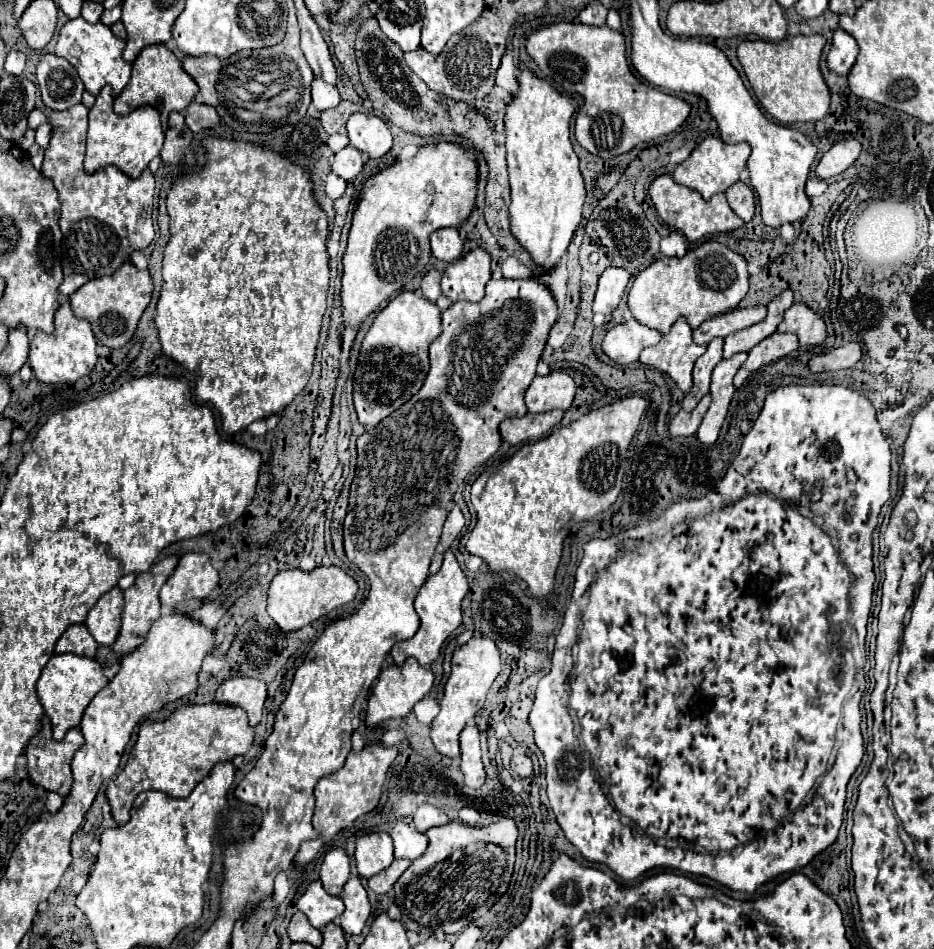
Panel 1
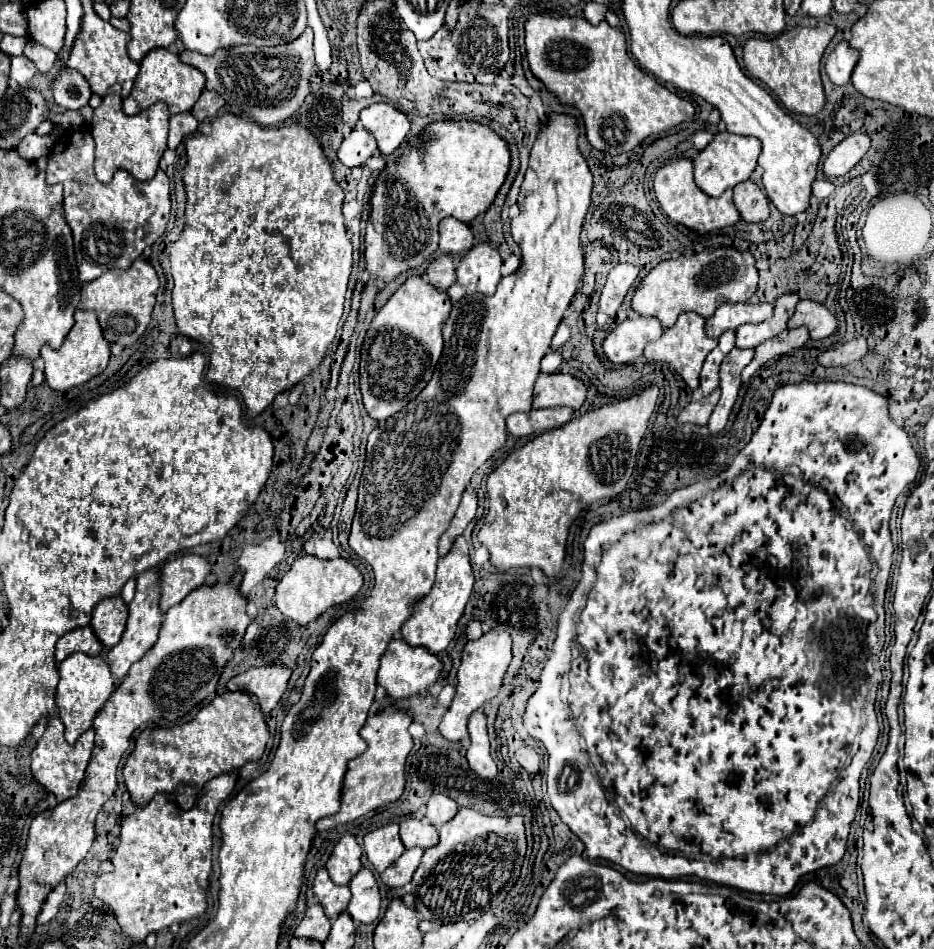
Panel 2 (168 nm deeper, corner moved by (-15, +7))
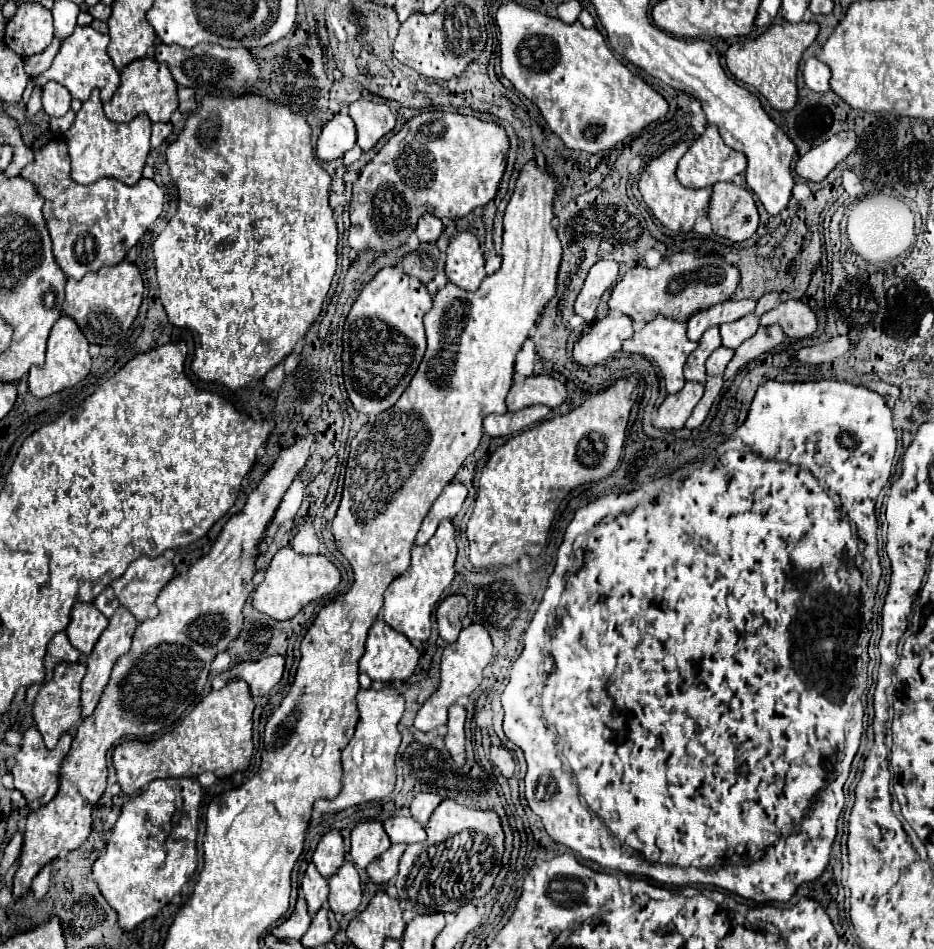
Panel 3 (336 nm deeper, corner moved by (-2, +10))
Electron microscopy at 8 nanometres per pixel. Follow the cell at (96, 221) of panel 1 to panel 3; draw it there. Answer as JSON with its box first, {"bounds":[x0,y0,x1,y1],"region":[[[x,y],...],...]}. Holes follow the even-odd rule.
{"bounds":[20,136,164,280],"region":[[[54,136],[40,148],[34,162],[20,170],[20,176],[32,182],[44,198],[42,212],[52,238],[52,254],[64,274],[76,280],[100,266],[122,262],[164,208],[164,194],[154,180],[142,178],[138,184],[128,186],[114,178],[102,178],[90,186],[78,186],[70,180],[70,156],[62,136]]]}

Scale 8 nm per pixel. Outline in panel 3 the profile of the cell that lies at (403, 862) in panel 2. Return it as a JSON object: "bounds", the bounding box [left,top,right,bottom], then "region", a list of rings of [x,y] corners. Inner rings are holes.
{"bounds":[366,844,406,884],"region":[[[392,844],[382,856],[378,856],[374,862],[370,862],[370,866],[366,868],[370,880],[376,884],[390,882],[398,874],[398,862],[400,862],[400,856],[404,854],[404,850],[406,850],[406,844]]]}

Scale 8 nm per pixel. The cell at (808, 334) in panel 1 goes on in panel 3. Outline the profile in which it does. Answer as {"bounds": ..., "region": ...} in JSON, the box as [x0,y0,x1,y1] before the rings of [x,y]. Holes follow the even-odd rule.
{"bounds":[760,300,816,338],"region":[[[802,300],[780,302],[774,310],[762,314],[760,326],[782,326],[790,338],[806,338],[816,332],[816,314]]]}

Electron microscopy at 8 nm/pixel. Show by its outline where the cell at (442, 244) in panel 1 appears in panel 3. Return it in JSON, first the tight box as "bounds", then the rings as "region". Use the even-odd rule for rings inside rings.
{"bounds":[416,214,444,242],"region":[[[424,214],[418,220],[416,236],[420,238],[420,242],[434,242],[442,234],[442,230],[444,230],[444,226],[442,226],[440,218],[434,218],[434,214]]]}

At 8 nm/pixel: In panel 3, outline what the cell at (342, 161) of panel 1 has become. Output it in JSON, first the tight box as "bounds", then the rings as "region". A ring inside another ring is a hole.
{"bounds":[316,110,356,160],"region":[[[346,110],[334,114],[330,122],[322,126],[318,136],[316,154],[320,160],[336,160],[356,144],[356,128]]]}

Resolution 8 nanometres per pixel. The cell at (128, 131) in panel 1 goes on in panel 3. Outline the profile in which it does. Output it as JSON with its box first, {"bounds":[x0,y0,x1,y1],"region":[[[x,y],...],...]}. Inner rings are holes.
{"bounds":[64,90,150,186],"region":[[[92,90],[92,96],[82,104],[80,112],[74,118],[74,124],[64,134],[68,142],[68,154],[72,160],[70,178],[78,184],[92,184],[100,178],[116,178],[124,184],[134,186],[142,178],[142,168],[146,164],[146,156],[150,152],[150,118],[146,114],[138,114],[128,124],[114,124],[104,118],[102,102],[98,98],[98,90]]]}

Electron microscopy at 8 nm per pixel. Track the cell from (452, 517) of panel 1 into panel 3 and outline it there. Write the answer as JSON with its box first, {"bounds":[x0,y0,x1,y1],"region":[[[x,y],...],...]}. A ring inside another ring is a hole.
{"bounds":[416,482,468,544],"region":[[[450,482],[442,490],[442,494],[436,498],[432,508],[428,510],[428,514],[420,526],[420,532],[416,534],[416,544],[426,544],[444,518],[454,518],[458,514],[458,510],[462,508],[466,496],[468,496],[468,490],[464,484]]]}

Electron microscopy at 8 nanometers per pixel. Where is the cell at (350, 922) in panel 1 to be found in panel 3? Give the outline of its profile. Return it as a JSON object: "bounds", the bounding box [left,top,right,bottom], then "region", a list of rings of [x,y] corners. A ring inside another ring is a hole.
{"bounds":[328,862,362,914],"region":[[[344,862],[328,882],[330,882],[328,904],[334,914],[348,914],[360,906],[362,888],[358,872],[352,862]]]}

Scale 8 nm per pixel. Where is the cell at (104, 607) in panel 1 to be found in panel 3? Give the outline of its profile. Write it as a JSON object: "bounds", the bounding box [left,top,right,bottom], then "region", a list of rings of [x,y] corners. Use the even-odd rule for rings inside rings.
{"bounds":[66,604,108,656],"region":[[[76,604],[70,612],[66,636],[76,650],[88,656],[106,626],[108,620],[94,608],[94,604]]]}

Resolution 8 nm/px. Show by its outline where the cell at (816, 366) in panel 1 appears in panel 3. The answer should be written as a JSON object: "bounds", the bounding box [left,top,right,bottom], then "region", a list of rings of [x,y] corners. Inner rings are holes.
{"bounds":[798,336,850,364],"region":[[[836,336],[828,342],[798,350],[798,360],[802,364],[824,364],[824,362],[832,362],[840,358],[848,348],[850,348],[848,336]]]}

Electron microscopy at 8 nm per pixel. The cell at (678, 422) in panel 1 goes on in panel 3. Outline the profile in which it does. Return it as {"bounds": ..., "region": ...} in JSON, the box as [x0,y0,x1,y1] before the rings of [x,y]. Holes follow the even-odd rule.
{"bounds":[652,382,704,430],"region":[[[686,382],[686,386],[678,392],[668,396],[660,408],[656,418],[652,420],[654,428],[660,430],[680,430],[684,428],[688,416],[692,414],[694,406],[704,394],[704,386],[700,382]]]}

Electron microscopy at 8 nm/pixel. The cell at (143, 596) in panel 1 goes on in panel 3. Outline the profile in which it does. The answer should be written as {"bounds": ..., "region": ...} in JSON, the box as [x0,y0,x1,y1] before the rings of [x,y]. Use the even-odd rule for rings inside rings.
{"bounds":[82,608,138,718],"region":[[[118,608],[116,614],[108,620],[106,630],[104,630],[102,636],[98,638],[92,654],[88,656],[88,664],[86,664],[88,672],[86,672],[86,676],[82,678],[82,718],[90,716],[92,710],[96,708],[96,704],[98,704],[98,700],[100,700],[100,694],[102,694],[104,686],[108,684],[108,678],[110,678],[110,672],[112,672],[112,666],[114,666],[116,658],[120,658],[122,654],[126,654],[126,652],[130,650],[130,642],[132,642],[132,634],[134,634],[134,630],[136,630],[136,624],[138,624],[138,622],[134,620],[134,616],[132,616],[128,610],[124,610],[124,608]]]}

